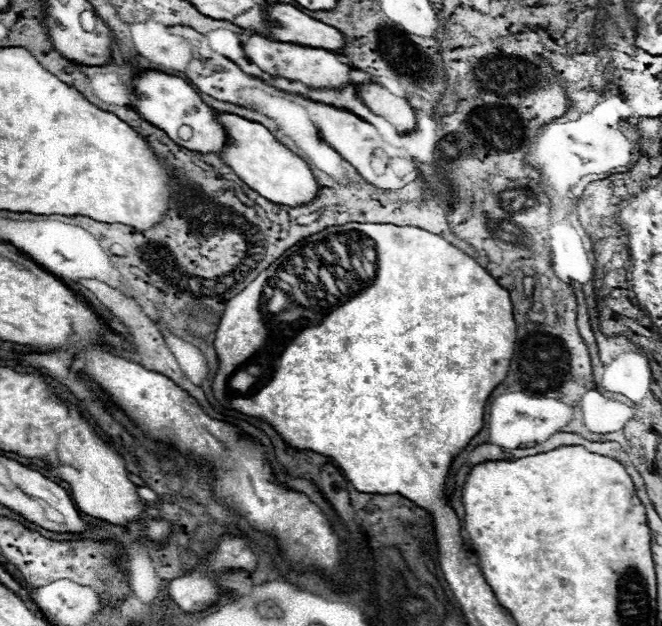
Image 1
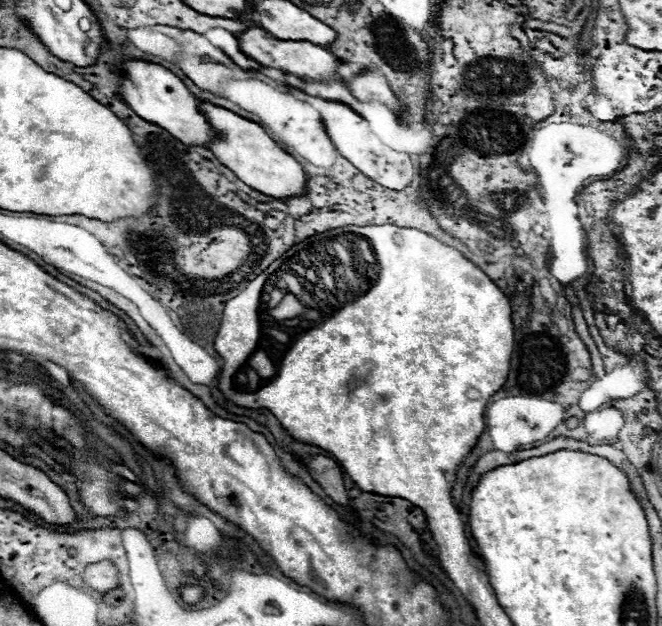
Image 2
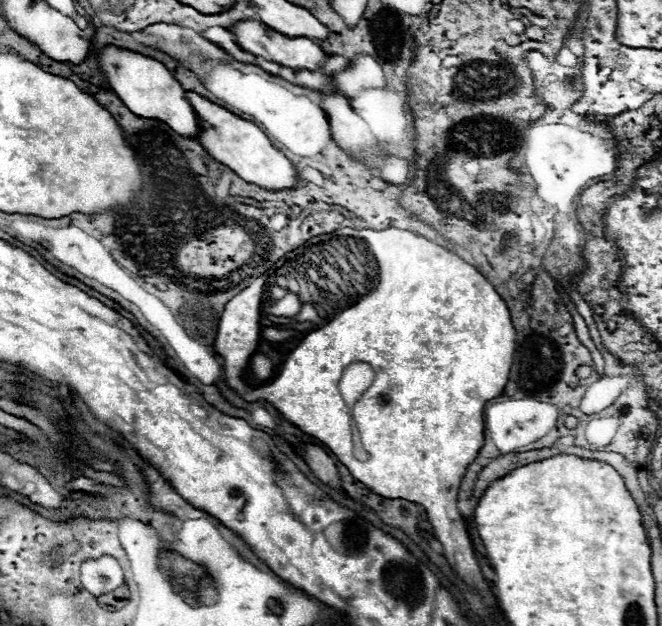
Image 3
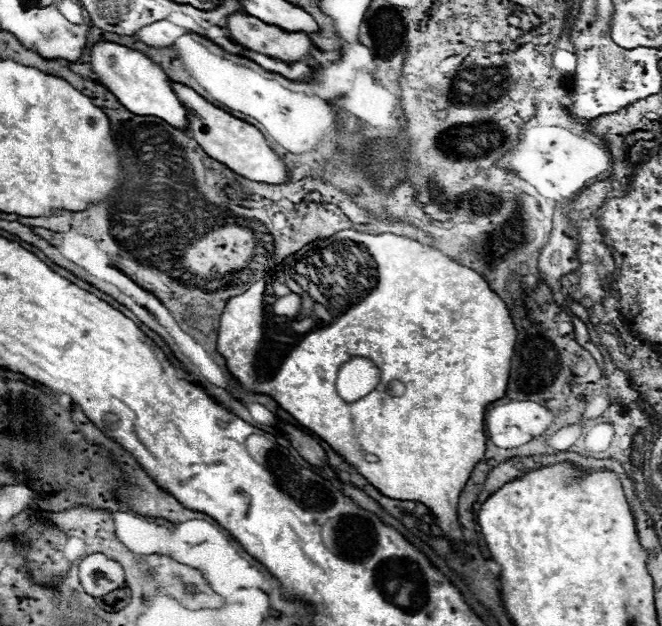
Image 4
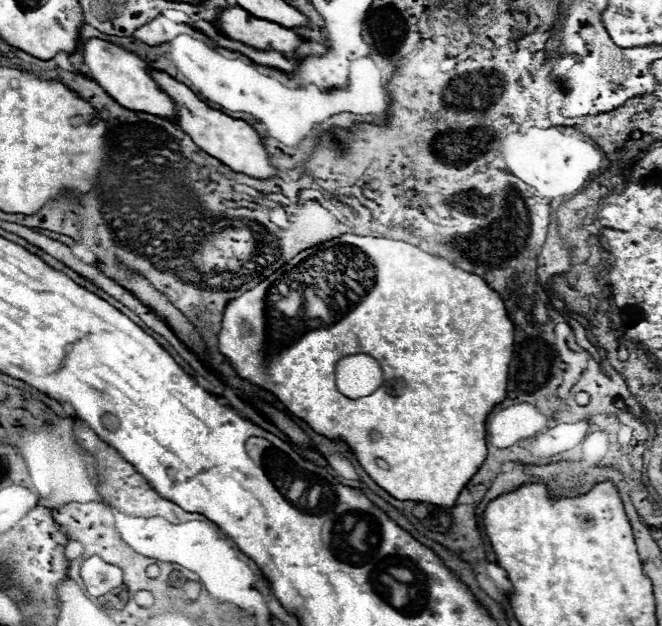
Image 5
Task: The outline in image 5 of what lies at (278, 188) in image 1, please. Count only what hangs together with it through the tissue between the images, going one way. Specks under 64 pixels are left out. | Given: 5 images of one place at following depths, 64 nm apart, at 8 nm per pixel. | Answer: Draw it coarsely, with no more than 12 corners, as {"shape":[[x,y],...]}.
{"shape":[[156,70],[178,126],[250,178],[276,176],[260,134]]}

